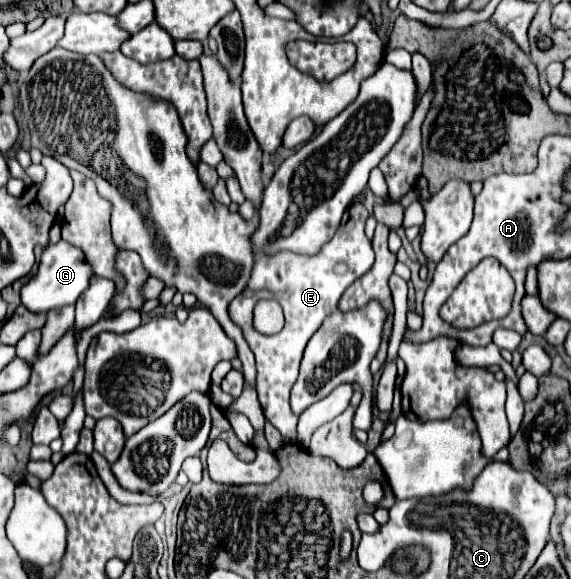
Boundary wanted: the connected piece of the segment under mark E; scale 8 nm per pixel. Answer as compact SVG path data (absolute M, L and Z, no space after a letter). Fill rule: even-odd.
M353 203L337 233L323 249L315 255L297 255L291 251L281 251L277 255L257 255L249 285L239 293L231 305L229 315L237 325L241 325L245 339L255 355L257 365L257 393L263 407L265 419L283 435L287 443L297 443L297 421L299 417L289 407L289 391L297 381L299 363L309 337L319 329L321 321L337 309L341 293L363 273L367 273L375 261L371 241L367 239L363 227L369 213L361 203ZM259 299L275 299L285 311L285 327L277 335L261 335L253 329L253 307Z

